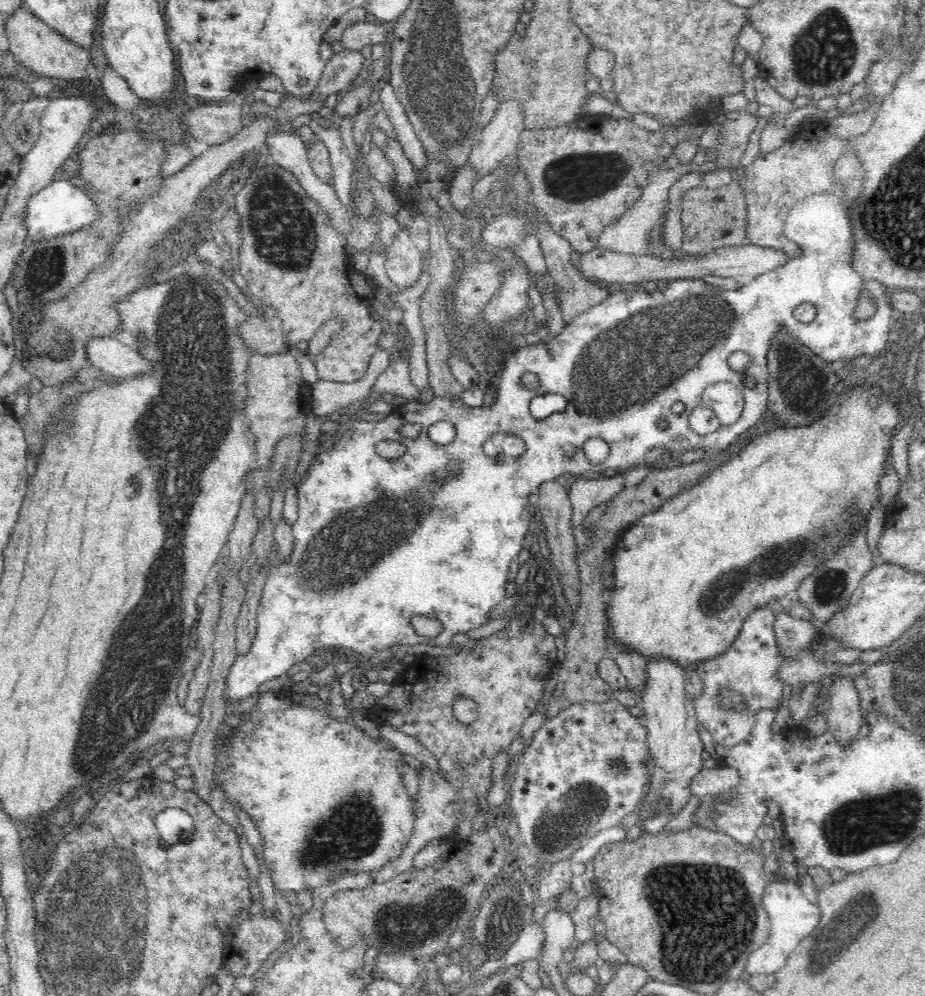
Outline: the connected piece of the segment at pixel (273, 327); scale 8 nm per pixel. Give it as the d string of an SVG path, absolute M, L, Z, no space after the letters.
M250 316L239 326L239 332L246 347L264 356L281 352L288 346L282 323L274 318Z

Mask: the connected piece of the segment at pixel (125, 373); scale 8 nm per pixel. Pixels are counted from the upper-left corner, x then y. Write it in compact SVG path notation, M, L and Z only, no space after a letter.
M97 337L87 342L89 365L100 369L107 378L136 378L152 372L152 363L142 358L138 350L125 346L114 337Z

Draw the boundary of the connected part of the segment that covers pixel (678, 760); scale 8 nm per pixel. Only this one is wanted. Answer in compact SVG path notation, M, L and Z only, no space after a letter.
M648 658L646 659L646 673L648 673L648 676L644 680L646 684L644 693L642 693L645 711L644 726L647 729L647 741L654 762L651 770L650 788L638 815L638 824L646 818L652 818L654 814L662 816L662 814L680 812L688 804L688 800L692 798L690 782L692 782L694 776L698 776L700 770L703 770L704 760L706 759L705 749L698 731L699 724L695 704L688 699L688 693L686 693L684 668L667 658Z

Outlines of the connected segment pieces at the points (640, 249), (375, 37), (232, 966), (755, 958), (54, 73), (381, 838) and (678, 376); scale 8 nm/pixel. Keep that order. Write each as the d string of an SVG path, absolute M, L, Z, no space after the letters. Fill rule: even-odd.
M648 163L645 165L645 169L647 169L647 178L642 196L636 200L636 203L616 223L604 228L597 245L598 248L606 248L611 252L629 255L648 254L647 241L649 240L649 233L657 223L662 224L662 221L666 218L668 192L672 188L672 184L682 174L692 172L692 167L688 165L664 168L656 165L656 163Z
M353 23L347 26L341 36L344 49L360 51L367 44L384 44L390 39L391 26L382 23Z
M242 909L237 919L229 927L222 930L222 933L224 935L222 960L235 979L256 975L262 962L272 952L280 950L284 946L284 942L292 940L276 912L270 913L269 916L263 916L260 913L250 915L248 909Z
M780 874L775 881L765 884L762 905L764 905L770 919L770 934L768 940L761 945L762 948L754 950L748 956L745 971L750 975L779 972L781 968L784 968L788 957L794 952L794 948L806 936L810 936L816 926L820 924L820 907L804 897L796 880L783 878Z
M26 6L16 8L6 17L5 34L9 41L9 50L14 54L26 72L33 72L36 76L49 76L60 80L78 80L84 82L94 72L94 64L89 49L67 41L59 32L50 28L42 20L36 18L34 13Z
M266 692L260 695L258 709L250 715L241 715L236 713L233 722L239 722L242 726L235 728L236 736L228 737L222 732L219 733L216 740L216 763L214 784L219 784L226 792L230 803L237 802L244 812L248 813L249 818L255 822L264 839L263 860L271 870L271 878L274 882L274 888L280 889L283 894L289 897L298 894L304 889L314 890L315 888L328 884L334 877L342 873L361 873L380 870L385 864L391 863L398 858L403 848L411 840L414 834L414 824L416 824L416 811L414 800L408 795L402 777L398 770L404 754L400 751L392 750L393 744L381 742L367 736L362 730L354 726L352 720L338 721L328 717L328 710L316 710L308 706L296 704L290 698L289 694L284 692L274 693Z
M850 151L840 158L837 158L837 161L833 166L833 189L827 193L807 196L804 200L801 200L790 209L788 218L786 218L786 222L784 222L784 235L800 247L800 251L802 251L801 255L796 258L788 259L788 262L784 264L784 266L776 268L774 271L756 276L756 278L754 278L747 286L729 291L716 286L711 286L702 279L684 279L669 282L669 285L664 289L664 292L661 292L660 289L648 292L641 287L641 285L638 286L637 290L628 289L626 291L619 291L615 294L611 294L600 304L579 314L570 324L566 324L565 329L559 335L548 340L546 343L546 348L548 348L548 350L546 352L544 351L545 346L542 343L528 346L518 344L513 352L504 360L497 401L491 406L471 407L464 403L463 399L460 397L454 399L454 397L434 396L434 398L427 403L420 399L406 401L404 404L401 404L394 409L392 413L387 414L383 420L378 422L364 421L355 417L350 423L350 428L342 434L342 437L338 442L334 442L335 445L331 449L320 448L317 455L312 460L304 479L297 487L298 518L294 522L292 528L294 548L292 548L290 558L283 559L282 563L272 566L272 568L268 570L267 580L266 584L264 584L260 602L255 608L257 613L256 638L252 640L252 646L250 646L245 654L242 654L242 656L237 655L230 672L226 677L226 701L244 701L246 698L252 697L252 694L259 692L262 684L265 684L269 680L277 679L283 674L287 674L288 669L291 666L308 658L314 650L318 650L318 648L346 648L348 651L350 650L350 652L355 651L358 654L363 654L370 658L371 656L374 656L376 652L386 650L386 648L394 645L400 646L401 644L410 644L410 646L416 646L416 644L429 644L441 647L454 646L452 637L455 634L466 633L468 630L486 624L486 622L490 620L490 618L487 617L487 614L494 606L496 606L496 604L500 604L500 602L506 598L508 566L510 566L510 562L512 562L514 558L518 558L518 553L522 550L522 544L524 544L524 536L526 536L528 531L532 530L530 514L528 513L528 504L530 503L528 498L531 494L539 491L539 487L542 483L555 479L558 480L564 472L569 472L572 475L581 475L589 470L600 473L607 468L624 471L629 466L643 464L643 458L648 454L648 450L652 450L652 448L657 446L667 451L670 460L677 462L679 461L679 457L687 450L690 450L690 448L701 448L709 455L727 448L734 440L736 440L736 438L738 438L738 436L740 436L740 434L742 434L742 432L746 432L748 428L752 428L756 422L759 422L760 418L767 412L767 400L769 397L769 349L772 347L773 339L776 338L776 334L778 334L780 325L783 325L789 332L789 335L800 341L804 347L820 356L825 363L838 362L838 360L853 360L864 355L874 357L882 350L885 350L886 344L890 342L890 338L892 338L891 323L893 322L895 315L897 315L889 300L888 293L890 290L878 282L878 280L863 280L863 278L860 277L860 274L856 272L856 270L853 270L852 263L855 241L849 213L850 209L853 208L853 203L856 202L856 198L858 198L858 194L860 194L862 184L864 184L864 170L862 170L862 168L864 168L864 165L862 165L860 157L858 157L854 151ZM862 289L868 289L868 291L872 293L872 297L874 297L874 301L876 301L876 314L874 314L873 317L858 322L853 317L853 312L856 308L857 300ZM804 302L810 302L817 310L816 317L809 323L798 322L792 316L792 312L796 306L804 304ZM737 351L744 351L752 357L751 365L744 373L733 371L728 365L728 359ZM526 372L532 372L532 374L536 374L539 378L539 385L532 393L529 393L522 383L522 374L526 374ZM746 376L747 378L753 378L755 380L755 385L752 388L748 388L744 385ZM717 382L733 382L738 387L738 390L740 390L740 393L742 393L743 399L745 400L743 411L734 424L729 424L728 426L721 424L716 432L700 436L691 429L691 426L689 425L689 416L694 408L701 405L704 389L708 385L716 384ZM535 394L559 394L568 400L568 404L565 406L564 412L554 411L552 416L548 416L548 418L544 418L544 420L536 420L529 412L529 402ZM675 402L683 402L685 404L685 410L681 414L672 413L670 410L672 404ZM662 419L667 422L667 427L665 429L661 429L658 426L658 422ZM446 420L454 423L456 429L454 440L450 444L436 444L434 441L430 440L428 428L438 421ZM404 424L420 424L420 426L422 426L416 439L407 438L400 434L398 430L400 430L400 427L404 426ZM507 435L520 436L520 438L524 440L525 450L522 455L515 459L500 458L497 460L490 460L484 451L482 451L484 442L490 438L499 439L500 437ZM590 438L601 438L610 445L608 458L600 464L592 464L590 459L586 457L586 454L582 454L582 445L587 440L590 440ZM381 440L398 440L406 445L407 449L404 455L398 458L379 458L375 454L375 445ZM566 444L574 445L574 447L578 448L578 454L576 454L572 460L566 460L566 458L560 454L559 448L566 446ZM414 615L426 615L430 618L435 618L438 622L442 623L443 629L441 630L441 633L438 633L433 637L420 636L420 634L416 633L414 627L412 627L412 623L410 623L410 618Z

